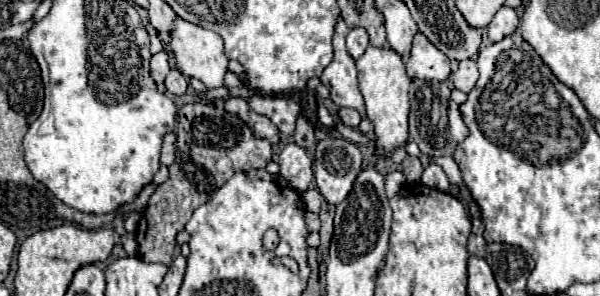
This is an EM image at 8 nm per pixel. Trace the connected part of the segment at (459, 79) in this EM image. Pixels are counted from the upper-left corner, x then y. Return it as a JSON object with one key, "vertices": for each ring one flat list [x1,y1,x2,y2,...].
{"vertices":[[465,59,465,61,461,61,461,63,459,63,457,73,453,73,453,75,451,75,451,83,453,83,453,87,455,87,455,89,469,93,469,91,475,87,477,77,479,77,477,63,475,63,473,59]]}

